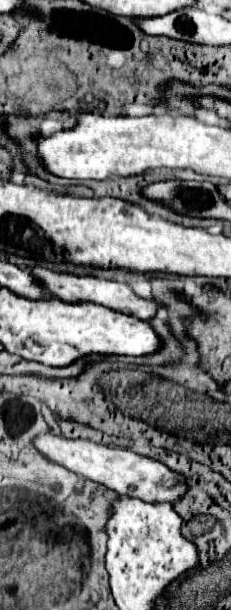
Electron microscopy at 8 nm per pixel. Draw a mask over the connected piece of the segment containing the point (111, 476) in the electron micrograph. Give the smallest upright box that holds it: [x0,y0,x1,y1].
[32,433,186,503]

